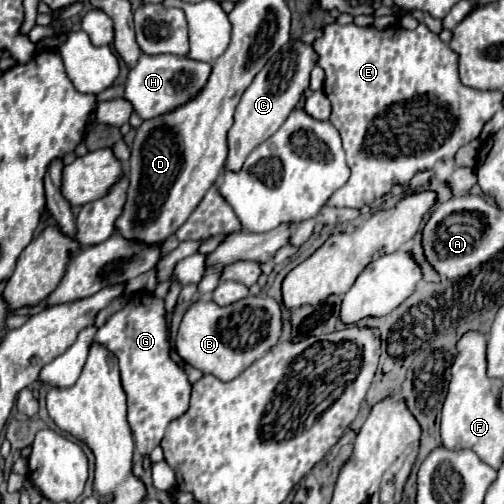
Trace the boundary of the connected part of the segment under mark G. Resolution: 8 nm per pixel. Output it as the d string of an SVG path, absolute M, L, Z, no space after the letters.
M137 294L129 304L115 312L95 334L95 340L107 346L117 358L121 368L121 384L127 394L129 426L135 436L135 450L147 456L165 436L167 424L189 408L191 384L185 370L169 358L169 340L163 300L153 294Z

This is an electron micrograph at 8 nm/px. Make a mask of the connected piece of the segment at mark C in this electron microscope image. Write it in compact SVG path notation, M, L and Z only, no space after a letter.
M289 40L267 64L265 68L255 76L251 86L245 90L239 108L235 110L235 124L231 126L227 134L227 146L229 156L225 162L225 170L239 172L243 168L243 162L247 156L263 142L267 140L289 116L289 112L299 102L301 94L309 86L309 74L315 66L315 52L309 44L301 44L299 40Z

